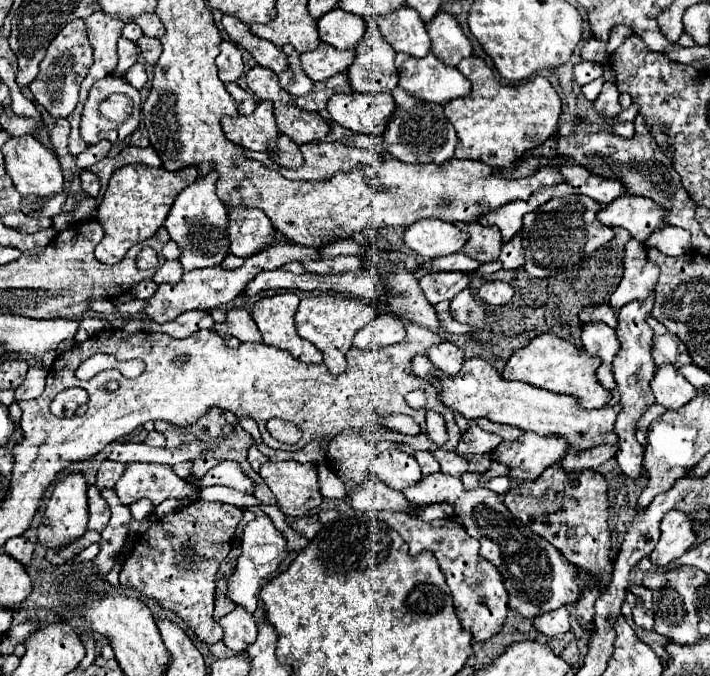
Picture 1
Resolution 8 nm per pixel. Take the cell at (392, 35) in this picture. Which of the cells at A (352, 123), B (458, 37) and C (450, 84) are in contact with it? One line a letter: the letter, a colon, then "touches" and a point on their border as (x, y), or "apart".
A: apart
B: touches (429, 37)
C: touches (413, 55)

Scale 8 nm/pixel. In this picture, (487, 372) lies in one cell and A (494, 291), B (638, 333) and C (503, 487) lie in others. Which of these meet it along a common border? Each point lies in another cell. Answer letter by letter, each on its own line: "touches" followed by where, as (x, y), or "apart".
A: apart
B: touches (615, 421)
C: apart

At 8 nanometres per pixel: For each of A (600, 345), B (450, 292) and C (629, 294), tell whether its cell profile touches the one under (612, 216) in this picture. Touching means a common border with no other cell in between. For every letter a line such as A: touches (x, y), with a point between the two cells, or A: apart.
A: apart
B: apart
C: touches (638, 240)

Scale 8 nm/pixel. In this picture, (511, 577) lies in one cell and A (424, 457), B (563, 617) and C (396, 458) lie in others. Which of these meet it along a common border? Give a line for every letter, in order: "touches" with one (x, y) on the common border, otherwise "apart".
A: touches (432, 473)
B: touches (548, 612)
C: touches (414, 485)

